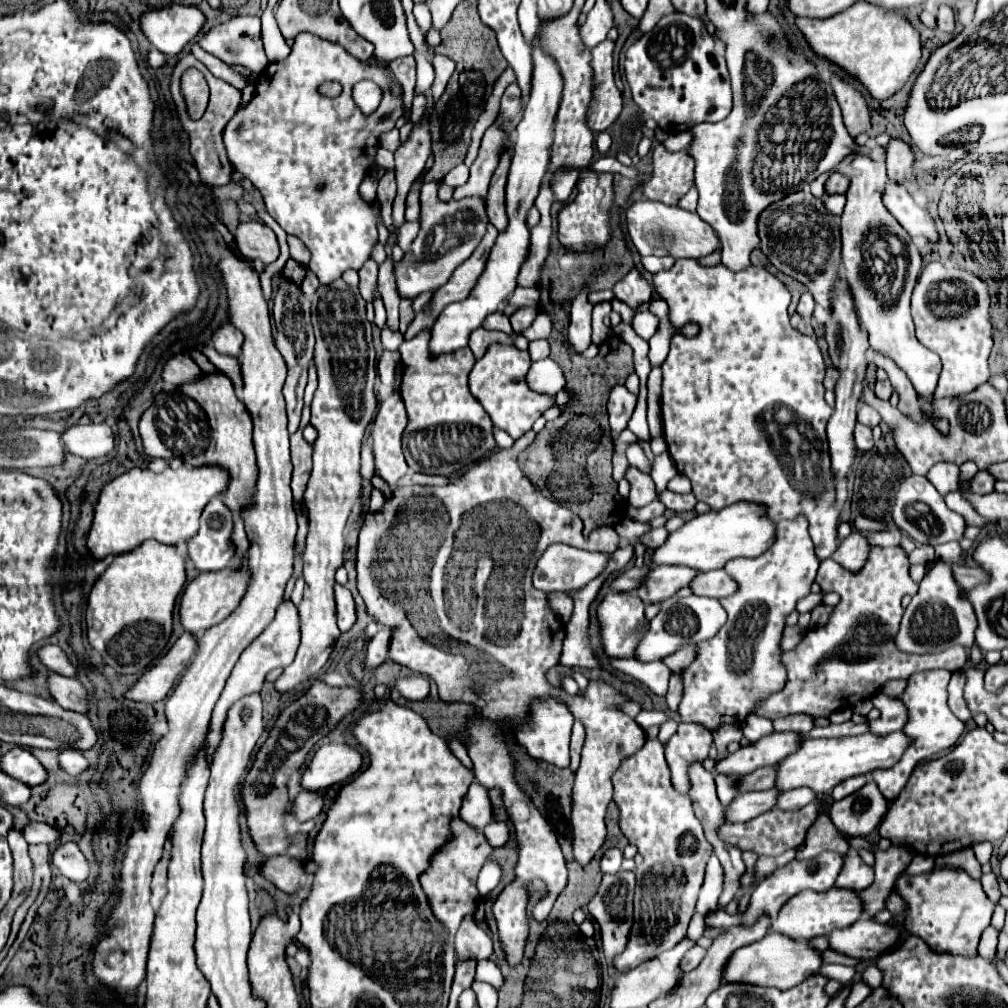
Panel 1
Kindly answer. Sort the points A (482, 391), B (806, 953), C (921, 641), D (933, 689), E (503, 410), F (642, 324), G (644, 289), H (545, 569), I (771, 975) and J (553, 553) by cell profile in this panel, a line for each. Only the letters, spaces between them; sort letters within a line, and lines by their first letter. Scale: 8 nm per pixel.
A E
B I
C
D
F
G
H J

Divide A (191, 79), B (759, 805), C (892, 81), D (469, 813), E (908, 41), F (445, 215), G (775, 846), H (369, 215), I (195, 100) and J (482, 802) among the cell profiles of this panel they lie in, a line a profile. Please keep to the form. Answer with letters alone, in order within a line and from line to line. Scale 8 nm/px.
A I
B
C E
D J
F
G
H

